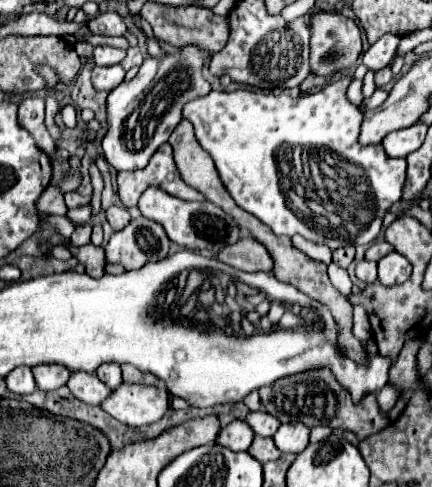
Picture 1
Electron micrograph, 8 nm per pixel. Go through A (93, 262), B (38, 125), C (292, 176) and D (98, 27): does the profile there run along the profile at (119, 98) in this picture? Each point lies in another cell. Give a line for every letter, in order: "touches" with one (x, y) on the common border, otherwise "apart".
A: apart
B: apart
C: touches (190, 101)
D: apart

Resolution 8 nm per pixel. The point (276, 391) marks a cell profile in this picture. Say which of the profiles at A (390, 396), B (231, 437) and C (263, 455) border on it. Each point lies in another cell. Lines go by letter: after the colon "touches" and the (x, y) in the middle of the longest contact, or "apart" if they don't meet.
A: touches (379, 406)
B: apart
C: apart

